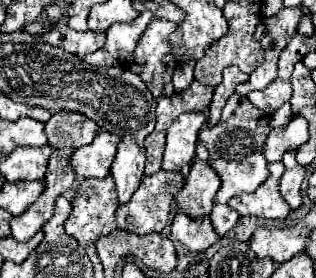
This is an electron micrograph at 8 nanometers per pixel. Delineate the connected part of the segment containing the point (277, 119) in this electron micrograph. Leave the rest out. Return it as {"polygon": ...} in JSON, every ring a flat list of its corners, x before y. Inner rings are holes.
{"polygon":[[286,102,284,106,280,106,280,108,278,108,274,114,271,114,269,118,270,128,286,126,290,120,292,120,292,110,290,110,290,104]]}

